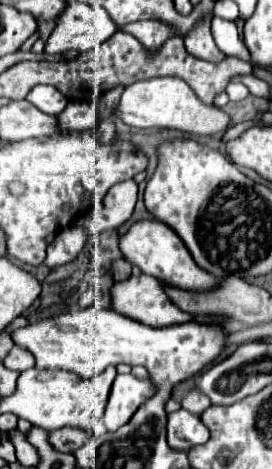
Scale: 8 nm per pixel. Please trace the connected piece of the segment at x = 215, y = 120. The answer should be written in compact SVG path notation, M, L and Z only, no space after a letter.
M172 76L150 78L126 86L110 116L120 118L124 124L134 128L176 128L190 134L216 134L224 130L230 120L220 108L202 104L184 80Z

